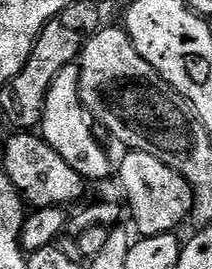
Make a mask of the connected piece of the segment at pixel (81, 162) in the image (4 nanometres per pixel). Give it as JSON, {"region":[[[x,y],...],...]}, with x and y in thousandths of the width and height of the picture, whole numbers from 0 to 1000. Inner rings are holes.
{"region":[[[363,230],[321,238],[302,257],[283,257],[283,271],[264,271],[264,301],[245,301],[226,361],[208,375],[189,509],[245,554],[264,554],[264,569],[283,569],[283,584],[302,584],[302,599],[321,599],[321,613],[340,613],[340,628],[358,628],[358,643],[382,651],[392,669],[500,665],[514,651],[524,662],[519,576],[462,535],[462,517],[425,476],[429,446],[377,375],[373,316]]]}

